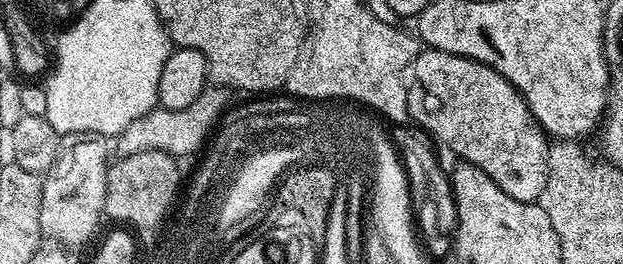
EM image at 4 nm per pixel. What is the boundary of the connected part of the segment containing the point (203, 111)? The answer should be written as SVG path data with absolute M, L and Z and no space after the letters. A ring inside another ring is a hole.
M208 87L201 91L201 95L197 95L197 99L193 99L193 103L189 103L189 107L181 107L181 111L169 111L162 107L151 109L145 115L133 119L133 123L129 123L129 127L125 127L125 131L117 135L113 145L114 152L116 149L119 157L137 155L149 149L165 151L174 157L193 153L204 146L212 136L217 122L228 112L227 97L228 90L222 87Z

